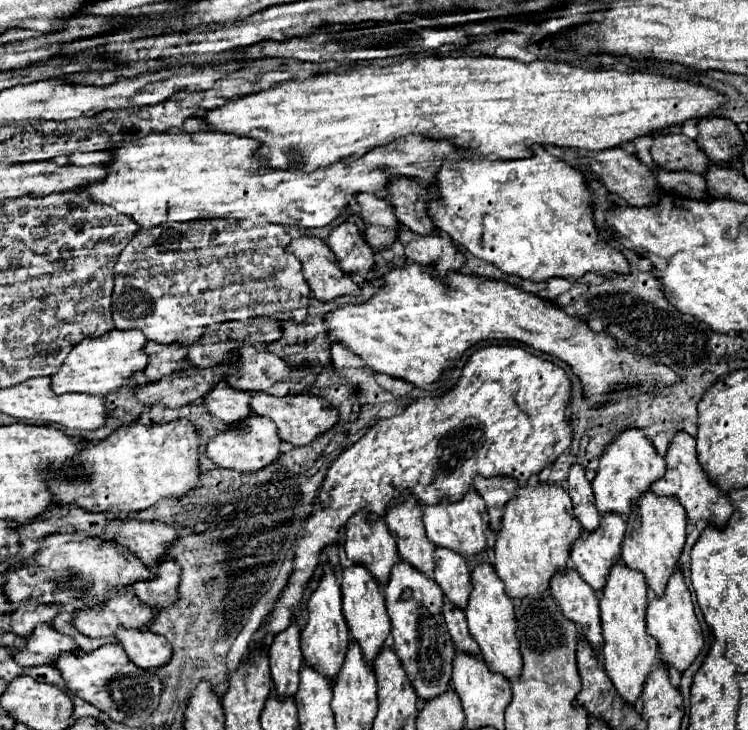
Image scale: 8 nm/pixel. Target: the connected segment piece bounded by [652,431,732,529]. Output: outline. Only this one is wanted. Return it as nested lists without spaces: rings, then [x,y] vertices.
[[[686,431],[676,433],[674,441],[668,447],[666,453],[666,477],[662,477],[660,481],[656,481],[652,485],[652,493],[660,495],[660,497],[676,497],[680,501],[680,505],[686,509],[688,519],[696,525],[700,521],[714,525],[718,529],[726,527],[730,515],[732,515],[732,505],[730,505],[730,497],[724,495],[722,491],[716,489],[714,483],[710,483],[706,479],[706,473],[702,471],[698,457],[696,457],[696,441],[694,437],[690,437]]]

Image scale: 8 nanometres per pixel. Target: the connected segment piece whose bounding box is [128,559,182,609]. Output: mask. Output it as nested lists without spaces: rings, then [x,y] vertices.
[[[168,559],[156,567],[156,579],[130,585],[128,589],[134,591],[146,605],[152,605],[156,609],[172,607],[178,601],[180,575],[182,575],[180,565]]]

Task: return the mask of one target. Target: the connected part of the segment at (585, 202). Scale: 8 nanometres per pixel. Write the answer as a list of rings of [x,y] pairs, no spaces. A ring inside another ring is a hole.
[[[542,145],[532,147],[532,151],[534,157],[514,161],[446,161],[438,171],[438,181],[434,185],[440,193],[440,199],[432,201],[432,221],[436,221],[436,227],[474,257],[496,265],[502,273],[530,281],[548,281],[552,277],[572,277],[578,281],[586,273],[602,277],[630,273],[628,259],[598,235],[592,211],[594,197],[586,185],[584,173],[546,153]]]

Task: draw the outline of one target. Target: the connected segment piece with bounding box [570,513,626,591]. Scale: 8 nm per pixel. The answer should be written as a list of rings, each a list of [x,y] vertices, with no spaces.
[[[608,513],[596,531],[582,531],[582,537],[576,539],[570,555],[572,567],[594,591],[604,589],[610,569],[620,561],[624,531],[624,519],[616,517],[616,513]]]

